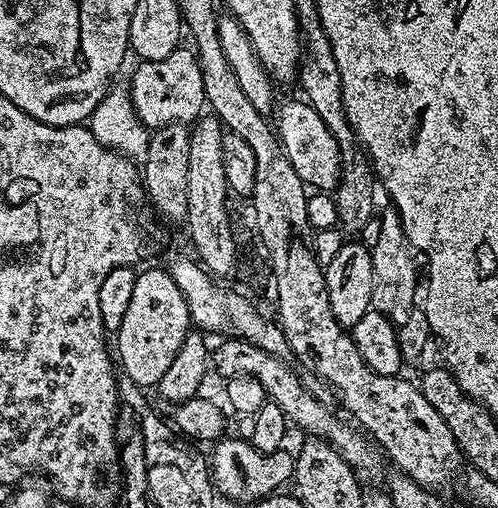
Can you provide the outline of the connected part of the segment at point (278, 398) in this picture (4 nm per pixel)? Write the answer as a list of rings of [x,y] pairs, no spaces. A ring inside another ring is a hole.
[[[223,339],[219,341],[219,350],[214,350],[213,365],[219,368],[219,373],[223,379],[230,379],[240,375],[255,377],[261,387],[265,387],[268,398],[274,404],[279,405],[287,415],[288,422],[292,426],[300,425],[311,437],[321,437],[331,444],[349,463],[349,467],[363,483],[379,483],[383,477],[384,462],[371,454],[372,446],[361,436],[360,430],[354,424],[346,425],[335,413],[330,413],[309,390],[303,386],[303,381],[290,369],[286,360],[279,360],[257,346],[251,345],[244,340]],[[367,445],[368,446],[367,446]],[[371,448],[371,449],[370,449]],[[383,464],[383,465],[382,465]]]

